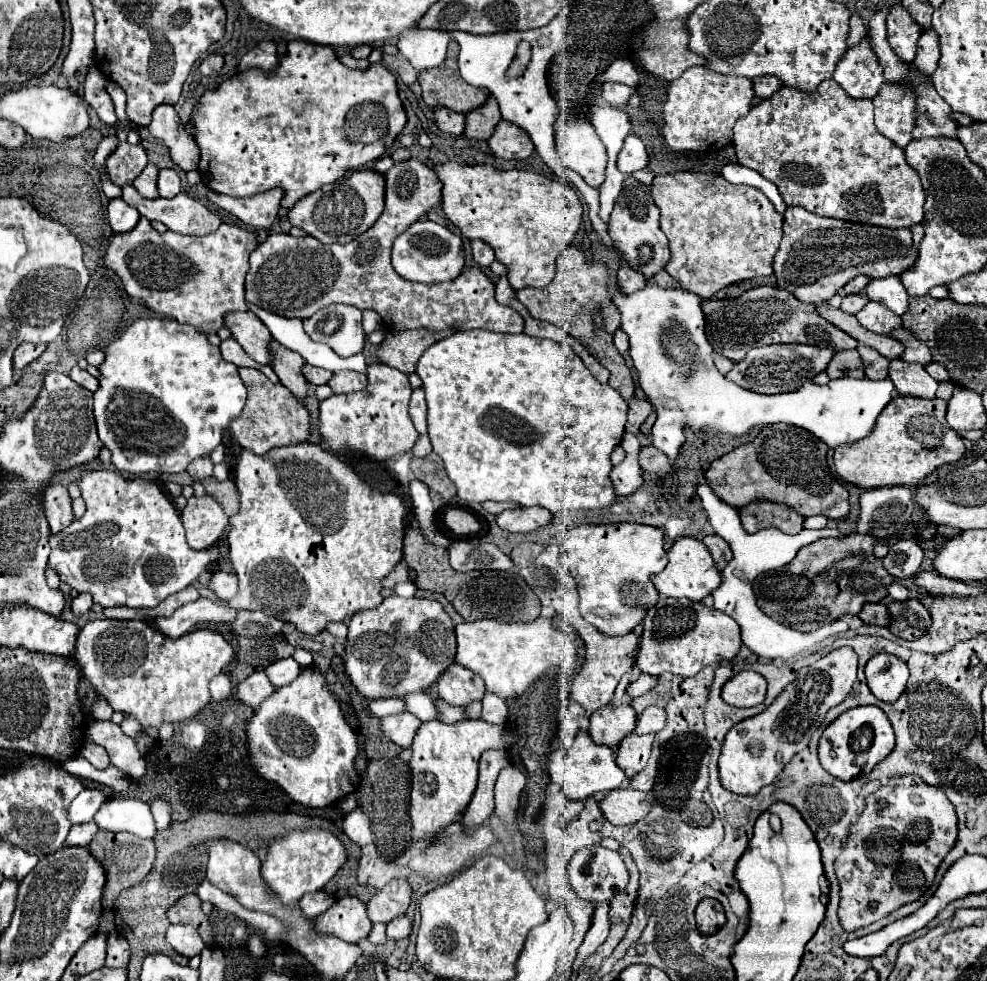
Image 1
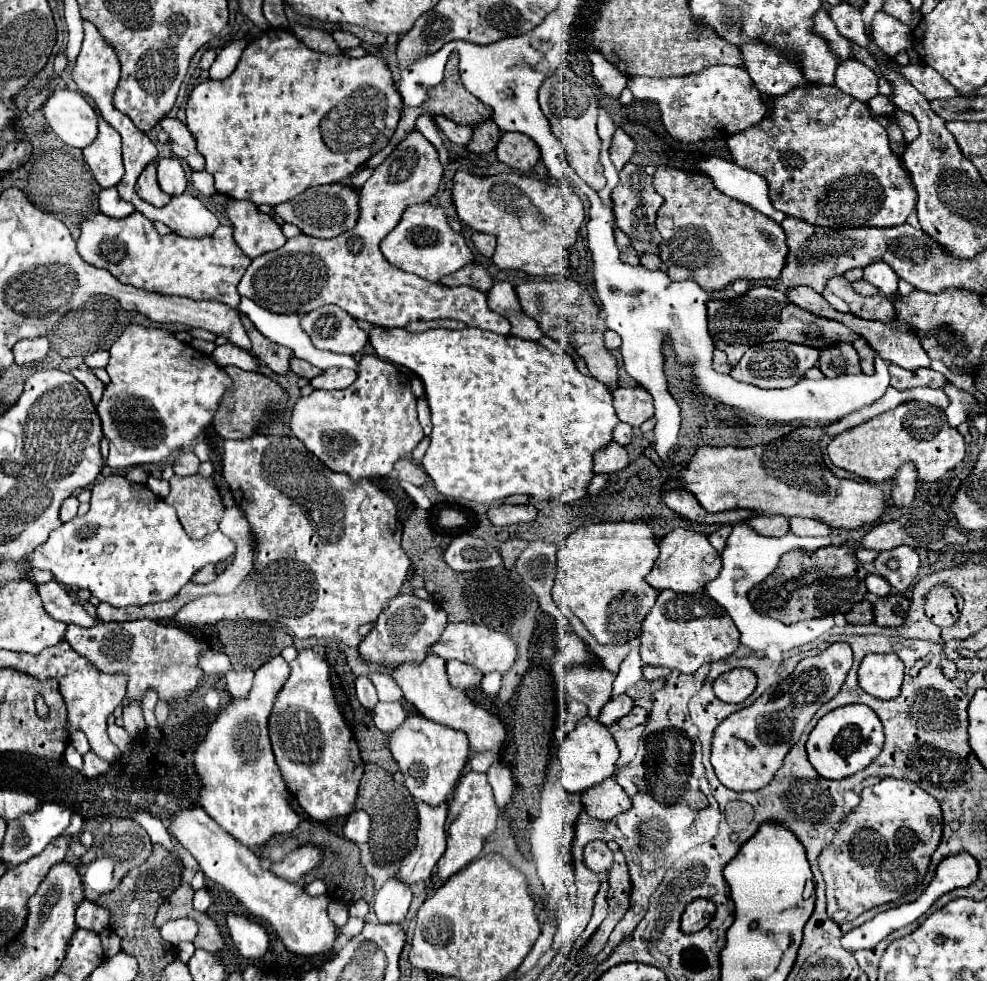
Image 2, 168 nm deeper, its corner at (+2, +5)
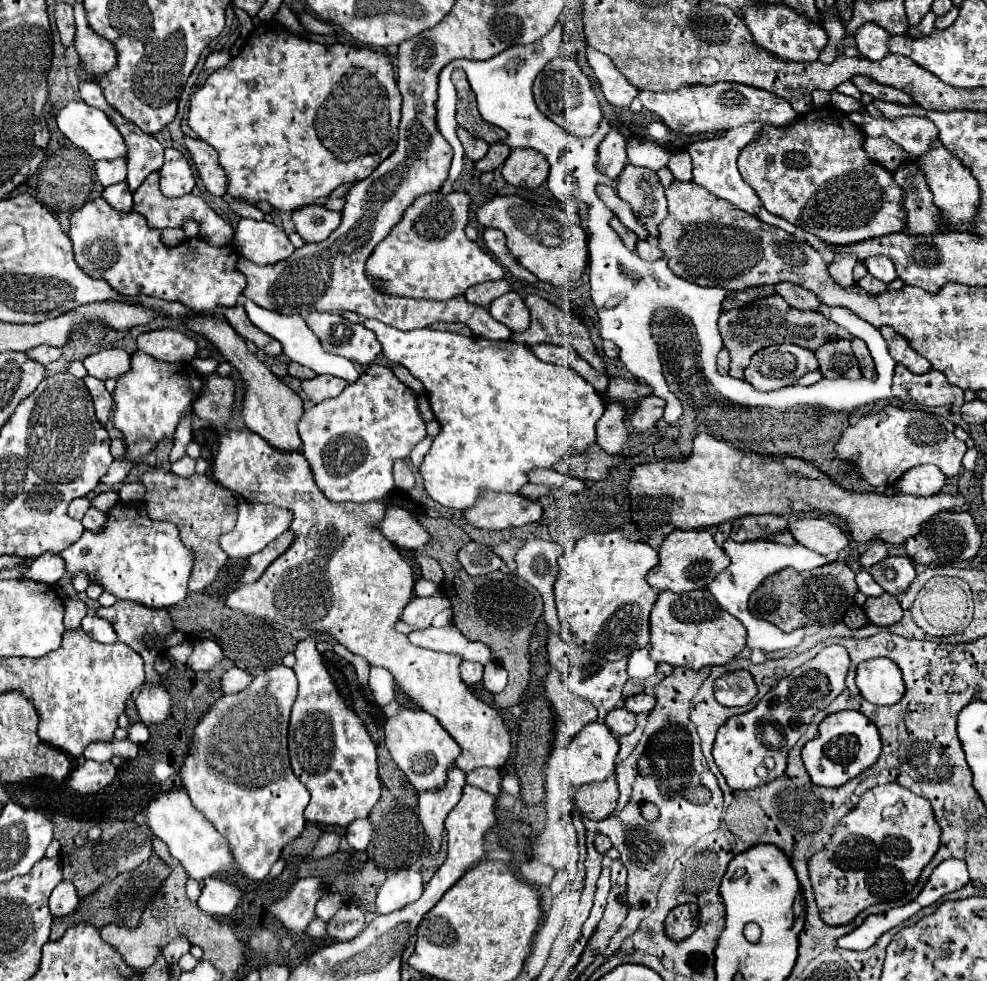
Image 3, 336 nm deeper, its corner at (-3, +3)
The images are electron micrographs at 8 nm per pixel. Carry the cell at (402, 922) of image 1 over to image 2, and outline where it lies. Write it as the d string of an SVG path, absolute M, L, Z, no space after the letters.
M389 879L375 895L373 911L381 923L403 923L411 905L411 891L405 883Z

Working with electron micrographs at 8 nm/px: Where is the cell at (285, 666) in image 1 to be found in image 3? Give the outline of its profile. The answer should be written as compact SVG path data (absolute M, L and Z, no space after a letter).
M278 665L254 677L240 693L220 697L194 727L190 753L180 767L182 785L194 807L228 841L236 869L252 881L262 881L270 873L282 847L296 839L306 825L304 809L310 801L310 793L294 775L288 759L288 721L297 692L298 680L294 671Z

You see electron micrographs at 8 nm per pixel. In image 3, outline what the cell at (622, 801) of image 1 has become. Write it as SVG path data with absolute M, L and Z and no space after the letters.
M610 777L602 783L582 785L576 789L576 797L574 797L576 809L580 811L580 815L596 821L606 819L614 811L616 799L618 799L616 777Z

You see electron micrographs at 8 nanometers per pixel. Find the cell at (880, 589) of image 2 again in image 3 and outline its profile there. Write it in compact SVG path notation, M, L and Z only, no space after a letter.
M860 571L856 575L856 585L858 585L858 591L862 591L866 597L882 595L882 589L878 589L878 583L872 581L872 577L870 577L868 571Z

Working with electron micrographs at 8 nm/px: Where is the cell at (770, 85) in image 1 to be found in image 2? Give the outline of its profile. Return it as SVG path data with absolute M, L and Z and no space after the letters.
M747 43L741 47L741 55L743 69L747 69L757 89L765 95L783 95L793 87L807 83L797 63L785 59L779 51L773 51L773 47Z

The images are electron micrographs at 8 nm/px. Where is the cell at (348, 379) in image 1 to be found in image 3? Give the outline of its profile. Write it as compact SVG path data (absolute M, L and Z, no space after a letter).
M318 375L314 379L302 381L302 391L306 393L306 397L312 405L316 405L324 399L330 399L330 397L338 397L344 391L344 387L346 387L346 383L342 379L330 377L330 375Z

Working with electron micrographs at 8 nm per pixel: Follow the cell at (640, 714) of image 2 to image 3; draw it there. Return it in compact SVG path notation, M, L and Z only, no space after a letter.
M618 707L618 709L612 709L612 711L606 715L604 723L610 727L612 733L616 733L616 735L620 737L620 735L632 733L632 729L636 727L636 715L630 713L628 709Z

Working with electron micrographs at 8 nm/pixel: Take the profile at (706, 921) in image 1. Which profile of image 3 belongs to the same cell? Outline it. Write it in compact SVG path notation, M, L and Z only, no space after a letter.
M696 905L674 907L668 913L664 925L666 925L666 935L672 941L682 941L690 937L690 933L694 933L694 929L698 927L698 907Z

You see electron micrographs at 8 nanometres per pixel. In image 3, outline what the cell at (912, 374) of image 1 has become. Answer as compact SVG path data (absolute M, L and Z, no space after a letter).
M896 365L894 379L892 379L892 393L896 399L904 403L916 403L924 407L938 407L938 405L956 405L962 407L964 391L948 385L942 373L930 369L924 375L914 375L904 365Z

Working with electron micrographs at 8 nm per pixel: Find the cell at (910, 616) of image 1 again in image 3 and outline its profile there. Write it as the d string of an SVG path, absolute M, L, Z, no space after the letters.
M888 593L866 599L862 609L864 609L868 621L872 621L874 625L880 625L880 627L894 625L902 619L902 607L898 605L898 599Z

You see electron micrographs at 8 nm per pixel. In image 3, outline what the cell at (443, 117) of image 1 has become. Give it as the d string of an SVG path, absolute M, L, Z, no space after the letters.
M458 127L458 137L460 137L462 145L464 145L464 151L466 151L466 157L468 157L468 159L480 161L480 159L486 155L486 151L488 151L486 141L472 137L472 135L470 135L466 129L462 129L462 127Z

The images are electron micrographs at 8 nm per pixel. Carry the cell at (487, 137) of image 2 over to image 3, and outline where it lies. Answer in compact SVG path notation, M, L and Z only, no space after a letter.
M506 143L490 145L486 157L480 159L478 163L474 163L474 169L478 169L478 171L494 171L496 167L500 167L506 161L508 155L510 155L510 147Z

